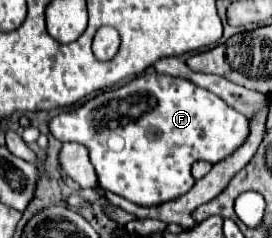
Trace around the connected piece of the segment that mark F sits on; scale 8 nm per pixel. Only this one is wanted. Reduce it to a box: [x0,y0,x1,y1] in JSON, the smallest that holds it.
[50,72,250,206]

